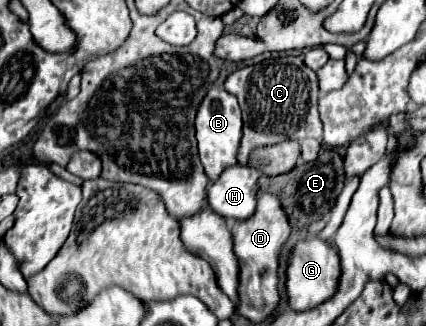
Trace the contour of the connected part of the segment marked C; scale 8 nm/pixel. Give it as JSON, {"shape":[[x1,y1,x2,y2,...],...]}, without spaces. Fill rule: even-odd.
{"shape":[[300,56,268,58,258,64,232,72,226,80,226,90,234,94,242,108,244,136,238,152,238,162,246,165,254,148,272,146,284,140,322,138,322,122,318,118,318,76]]}

